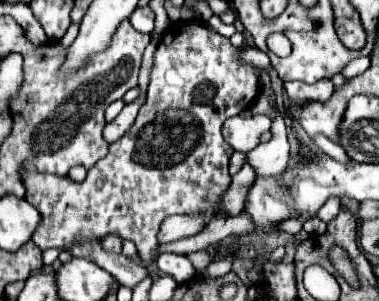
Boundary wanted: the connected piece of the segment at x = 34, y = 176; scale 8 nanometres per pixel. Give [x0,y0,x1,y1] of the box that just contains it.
[21,21,259,263]

